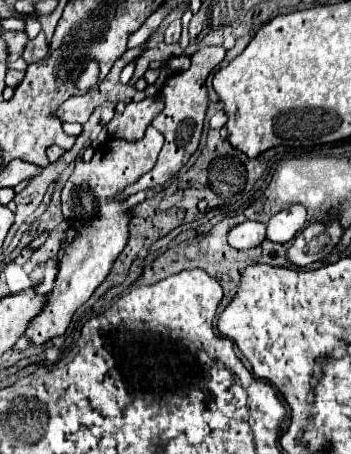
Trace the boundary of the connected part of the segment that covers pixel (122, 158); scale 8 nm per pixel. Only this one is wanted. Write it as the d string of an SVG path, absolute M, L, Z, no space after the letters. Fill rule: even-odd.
M148 127L146 135L138 141L108 139L96 149L88 163L82 159L76 161L76 167L62 189L62 215L68 223L62 243L64 257L60 259L60 271L54 289L48 295L48 303L44 303L44 311L32 319L32 327L26 331L32 343L42 345L64 335L74 311L92 297L94 289L110 273L116 257L128 245L128 223L132 219L132 209L126 207L126 199L116 199L116 195L154 167L162 143L164 137L160 131Z

